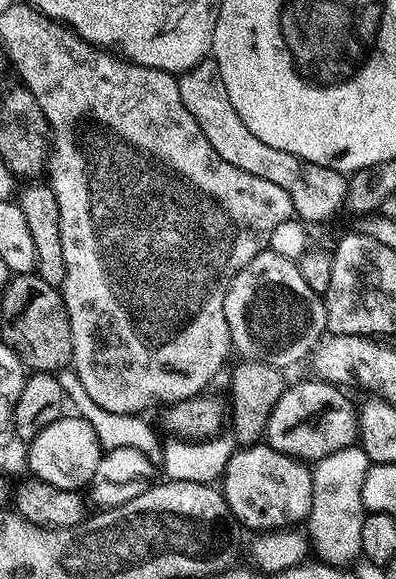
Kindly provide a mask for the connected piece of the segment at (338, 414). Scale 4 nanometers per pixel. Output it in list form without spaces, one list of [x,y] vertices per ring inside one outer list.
[[[318,377],[307,379],[304,383],[284,386],[281,397],[269,413],[265,442],[294,459],[316,461],[337,450],[345,449],[356,442],[359,425],[356,410],[342,395],[336,384]]]

